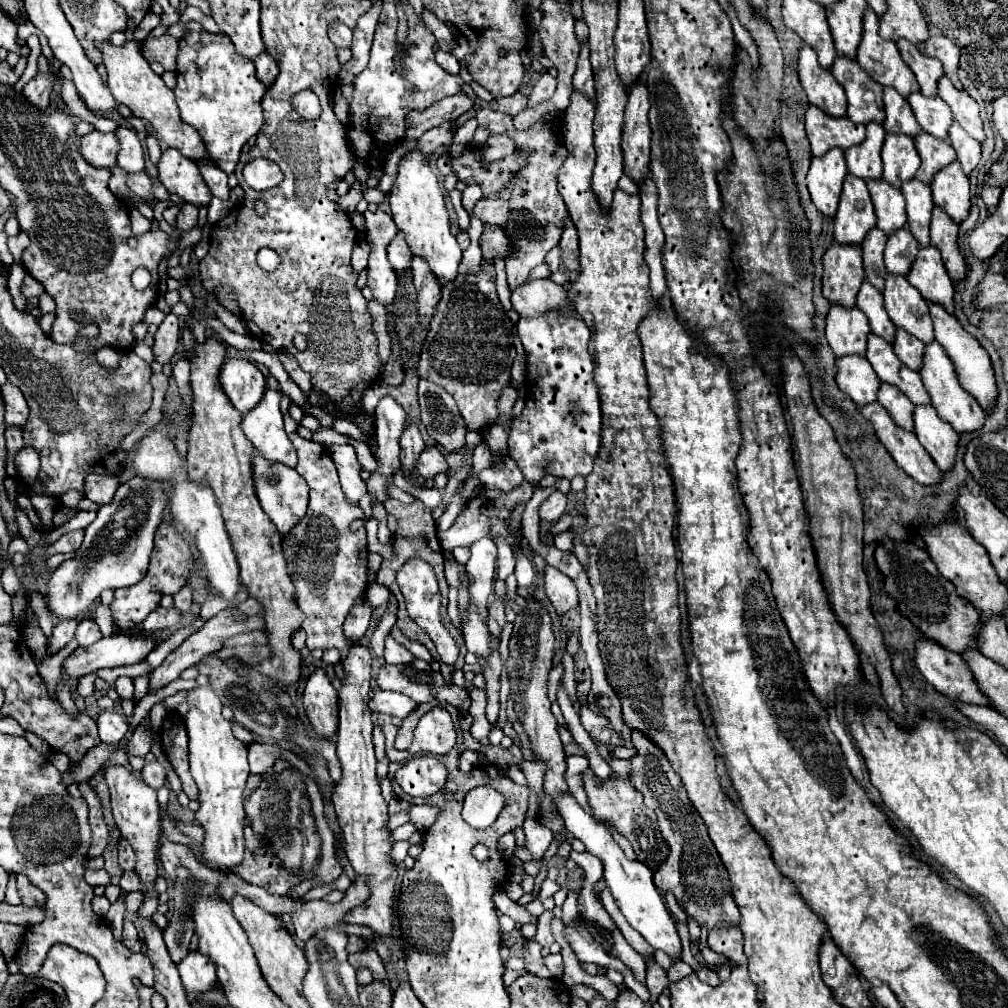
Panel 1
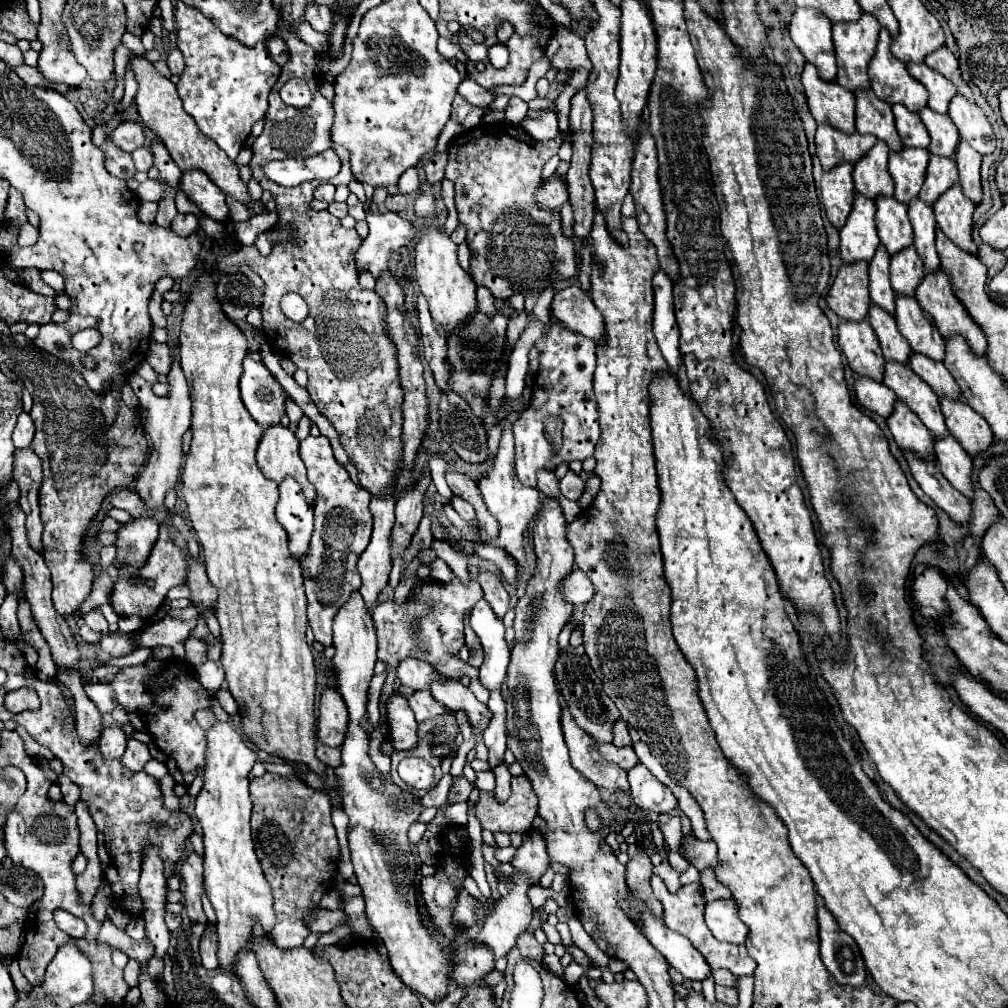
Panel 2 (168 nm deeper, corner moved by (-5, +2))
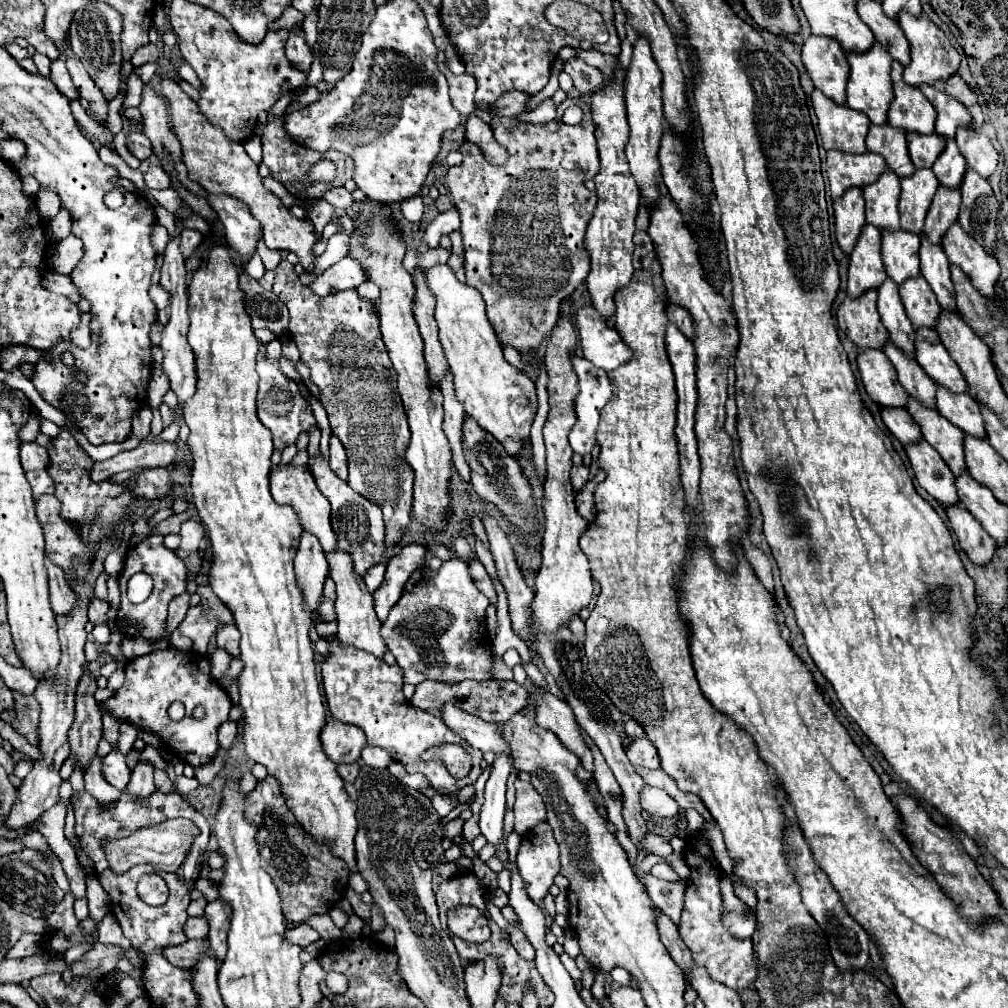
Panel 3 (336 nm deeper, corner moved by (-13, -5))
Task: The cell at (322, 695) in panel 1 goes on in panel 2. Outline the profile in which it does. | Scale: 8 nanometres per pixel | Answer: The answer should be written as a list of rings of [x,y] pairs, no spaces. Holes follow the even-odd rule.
[[[327,687],[319,701],[319,719],[317,719],[317,737],[327,747],[341,747],[345,741],[349,725],[347,705],[343,697],[333,689]]]

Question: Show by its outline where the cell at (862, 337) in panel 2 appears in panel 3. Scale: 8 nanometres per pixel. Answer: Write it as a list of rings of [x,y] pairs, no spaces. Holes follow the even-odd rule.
[[[865,348],[857,356],[863,386],[873,402],[879,406],[905,406],[907,392],[899,386],[897,372],[889,358],[875,348]]]

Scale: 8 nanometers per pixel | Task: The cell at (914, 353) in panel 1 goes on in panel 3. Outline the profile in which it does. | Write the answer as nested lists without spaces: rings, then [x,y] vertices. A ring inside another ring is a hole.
[[[937,384],[937,410],[963,432],[977,438],[985,438],[979,404],[967,392],[955,394],[955,392],[949,392],[947,388],[939,388]]]

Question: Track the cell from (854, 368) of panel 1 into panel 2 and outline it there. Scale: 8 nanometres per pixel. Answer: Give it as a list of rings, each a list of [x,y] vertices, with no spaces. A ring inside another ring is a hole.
[[[859,377],[855,383],[855,391],[857,391],[859,403],[865,409],[869,409],[885,419],[893,413],[893,405],[895,405],[897,397],[887,385],[877,385],[875,381],[869,381],[867,377]]]

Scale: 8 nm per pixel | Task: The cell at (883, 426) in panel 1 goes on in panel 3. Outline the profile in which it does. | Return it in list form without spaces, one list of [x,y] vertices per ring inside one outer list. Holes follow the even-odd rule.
[[[959,504],[945,506],[945,512],[961,548],[969,554],[969,558],[979,566],[989,564],[995,554],[995,540],[985,532],[985,528],[981,528],[975,516]]]

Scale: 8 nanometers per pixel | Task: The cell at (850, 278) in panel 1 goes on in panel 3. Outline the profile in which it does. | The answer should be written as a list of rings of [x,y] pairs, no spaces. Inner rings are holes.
[[[867,290],[861,298],[847,296],[837,308],[839,328],[861,348],[883,348],[885,340],[889,338],[875,302],[877,290]]]

